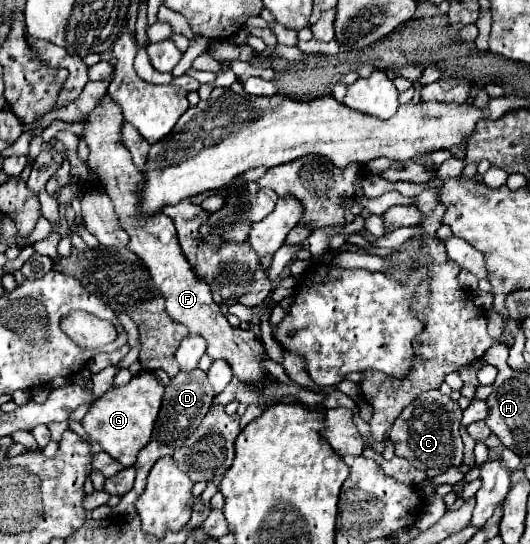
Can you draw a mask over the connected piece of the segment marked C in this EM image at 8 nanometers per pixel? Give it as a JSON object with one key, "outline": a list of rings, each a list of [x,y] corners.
{"outline":[[[426,391],[420,393],[418,399],[400,413],[396,423],[388,431],[388,437],[394,441],[398,457],[408,459],[414,467],[426,471],[428,477],[436,477],[462,463],[464,445],[458,431],[460,419],[462,409],[456,401],[452,401],[448,395],[442,395],[440,391]]]}

